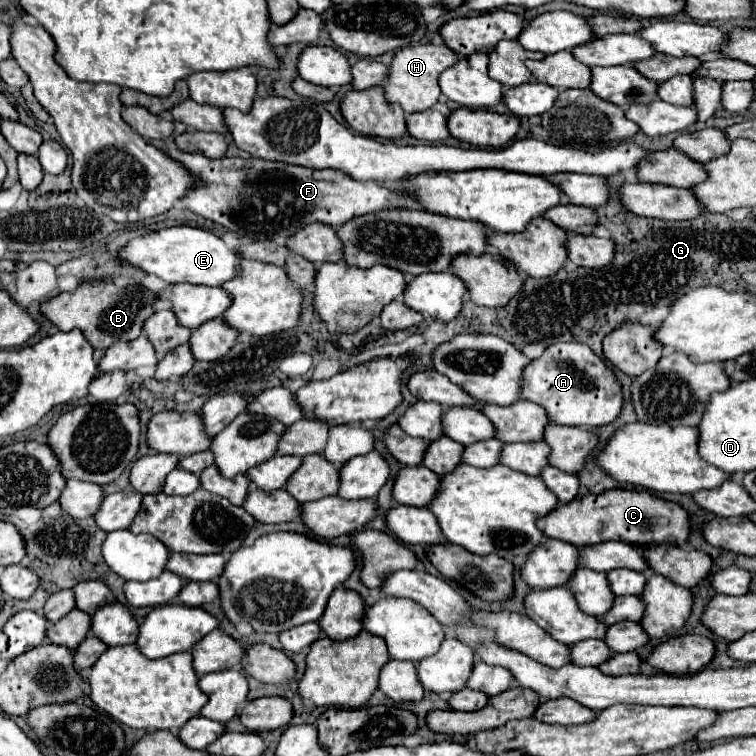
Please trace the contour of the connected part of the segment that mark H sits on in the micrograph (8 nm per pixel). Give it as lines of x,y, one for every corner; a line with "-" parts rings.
410,45
400,51
396,51
396,57
390,65
390,75
384,83
386,99
390,103
400,103
406,113
416,113
416,111
426,111
432,109
438,103
440,97
440,87
438,87
438,77
444,69
452,67
458,63
458,55
446,47
446,45

